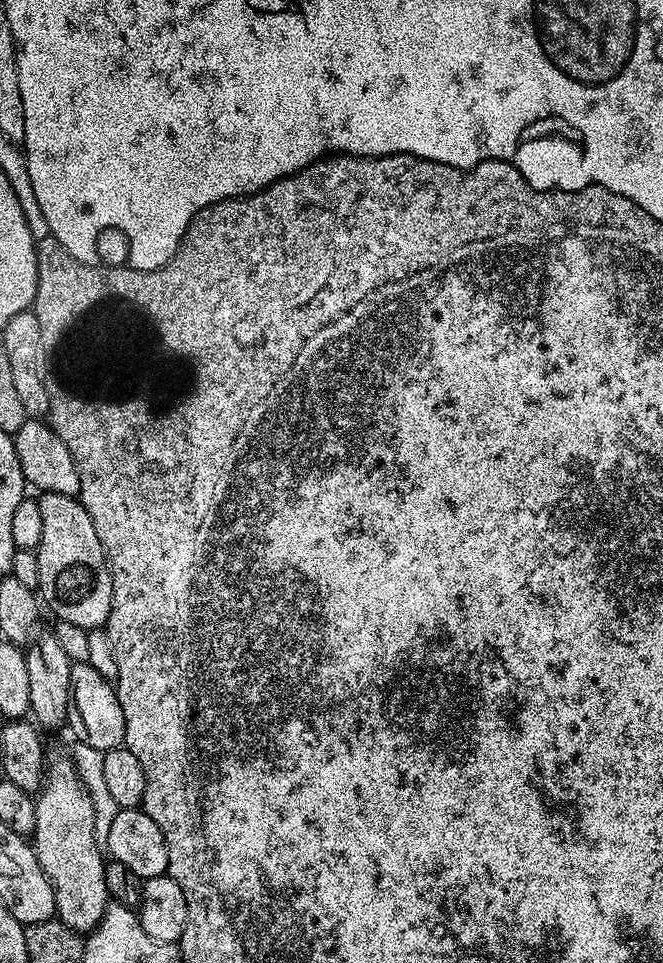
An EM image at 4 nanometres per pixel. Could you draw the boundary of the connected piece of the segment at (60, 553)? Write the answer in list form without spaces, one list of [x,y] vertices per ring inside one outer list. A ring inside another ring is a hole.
[[[46,492],[39,497],[39,502],[42,542],[34,551],[40,579],[38,592],[47,611],[49,608],[60,622],[70,622],[87,630],[103,629],[108,623],[112,605],[112,574],[90,514],[86,514],[75,496]]]

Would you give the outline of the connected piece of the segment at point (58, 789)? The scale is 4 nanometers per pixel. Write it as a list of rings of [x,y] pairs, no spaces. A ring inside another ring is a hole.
[[[60,756],[53,764],[51,761],[47,765],[44,787],[40,789],[35,801],[36,813],[34,814],[34,830],[30,837],[31,846],[36,851],[38,862],[54,890],[55,919],[70,926],[70,930],[81,934],[91,934],[95,932],[102,914],[108,909],[110,903],[104,873],[106,856],[102,851],[102,845],[94,838],[94,802],[84,789],[79,771],[71,759],[67,760],[66,757]]]

